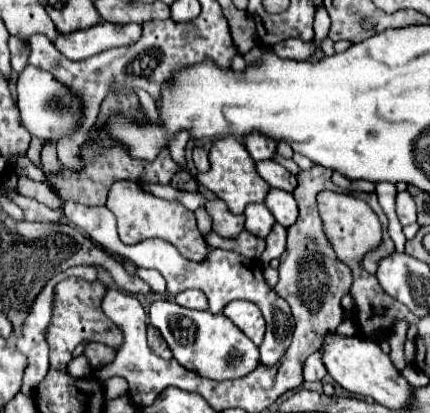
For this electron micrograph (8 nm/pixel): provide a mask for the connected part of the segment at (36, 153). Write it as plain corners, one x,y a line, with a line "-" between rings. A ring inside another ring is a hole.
32,137
26,155
28,155
28,159
30,159
36,167
40,167
40,149
42,149
42,141
40,141
38,137

